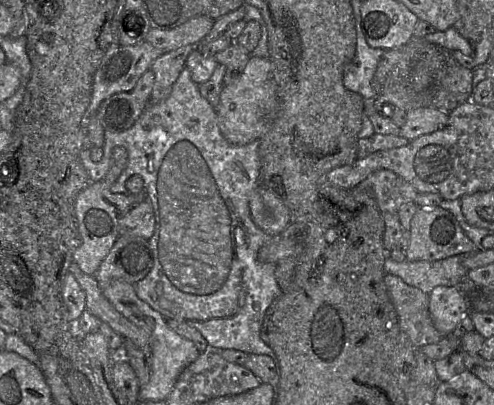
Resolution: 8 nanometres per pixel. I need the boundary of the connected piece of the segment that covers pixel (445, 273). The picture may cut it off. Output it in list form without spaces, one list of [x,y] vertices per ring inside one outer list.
[[[387,255],[383,269],[385,274],[395,275],[429,295],[438,286],[460,288],[469,271],[463,266],[463,258],[452,256],[437,261],[396,262]]]

